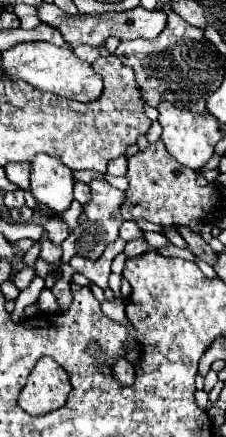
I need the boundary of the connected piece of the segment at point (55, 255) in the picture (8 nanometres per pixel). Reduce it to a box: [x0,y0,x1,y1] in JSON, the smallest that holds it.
[41,237,61,265]

